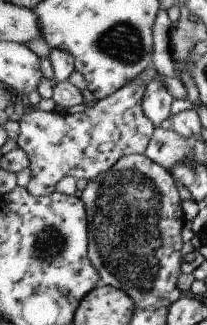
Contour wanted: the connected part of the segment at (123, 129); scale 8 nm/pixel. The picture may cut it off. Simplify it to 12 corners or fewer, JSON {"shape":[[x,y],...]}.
{"shape":[[136,77],[89,110],[21,119],[35,197],[146,155],[157,126]]}

